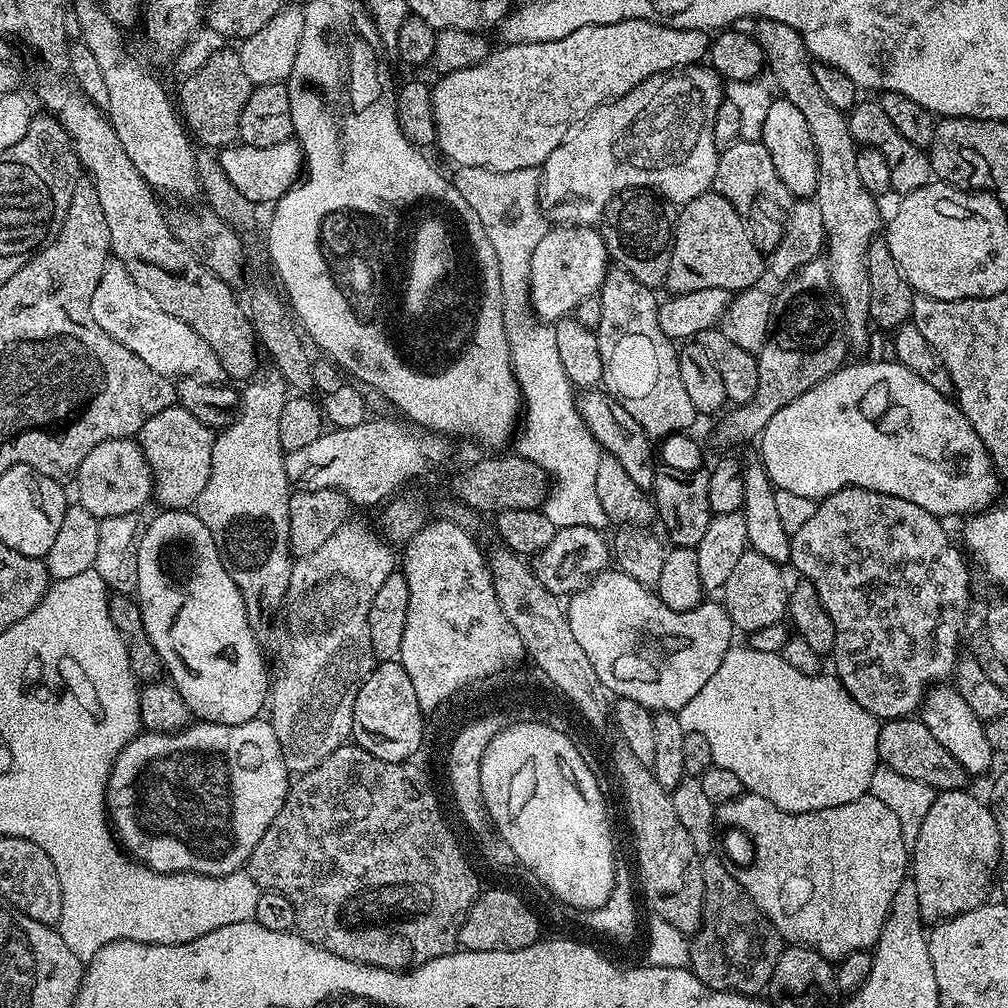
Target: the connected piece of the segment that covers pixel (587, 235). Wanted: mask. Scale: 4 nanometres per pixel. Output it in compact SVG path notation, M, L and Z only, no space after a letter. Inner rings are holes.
M556 226L538 242L534 258L530 258L528 299L537 320L555 322L575 313L576 302L599 293L610 257L604 239L592 226Z

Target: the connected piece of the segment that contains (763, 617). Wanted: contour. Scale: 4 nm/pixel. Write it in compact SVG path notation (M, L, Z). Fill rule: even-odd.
M747 551L738 558L730 578L726 578L722 589L722 603L730 614L730 622L737 633L747 634L774 626L774 622L784 620L788 611L789 585L784 585L784 571L781 565L770 562L766 554Z

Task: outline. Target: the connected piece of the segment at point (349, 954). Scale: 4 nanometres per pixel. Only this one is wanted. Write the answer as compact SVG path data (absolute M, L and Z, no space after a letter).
M345 742L341 748L334 750L314 770L303 773L300 780L291 785L282 802L282 810L274 814L274 822L266 826L266 834L258 841L258 846L250 854L246 871L250 878L262 890L286 894L290 906L294 906L296 928L299 935L319 948L330 950L347 960L359 964L369 964L379 968L407 970L419 968L434 958L442 958L457 947L456 935L464 916L482 891L482 886L472 880L472 872L468 872L468 864L460 860L460 852L456 852L456 844L448 840L448 832L444 832L444 824L440 824L440 816L436 816L436 804L432 804L432 796L428 796L428 788L424 788L424 780L420 780L420 772L412 772L412 768L398 768L398 762L386 762L382 758L374 758L365 748L355 742Z

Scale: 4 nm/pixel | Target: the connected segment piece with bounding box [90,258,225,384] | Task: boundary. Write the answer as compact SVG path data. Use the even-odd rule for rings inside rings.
M115 258L109 259L108 265L102 270L102 278L98 278L98 286L94 286L94 294L90 298L90 314L94 314L94 322L98 322L98 326L102 326L102 330L106 330L110 338L114 338L114 342L122 342L126 350L138 354L138 358L142 358L142 362L146 362L150 370L158 370L158 374L169 378L193 376L203 380L205 384L218 384L225 379L222 364L218 362L218 356L214 354L214 350L210 350L206 340L194 334L194 330L190 330L186 322L174 318L174 314L166 314L157 308L134 282L134 278L130 278L126 266Z

